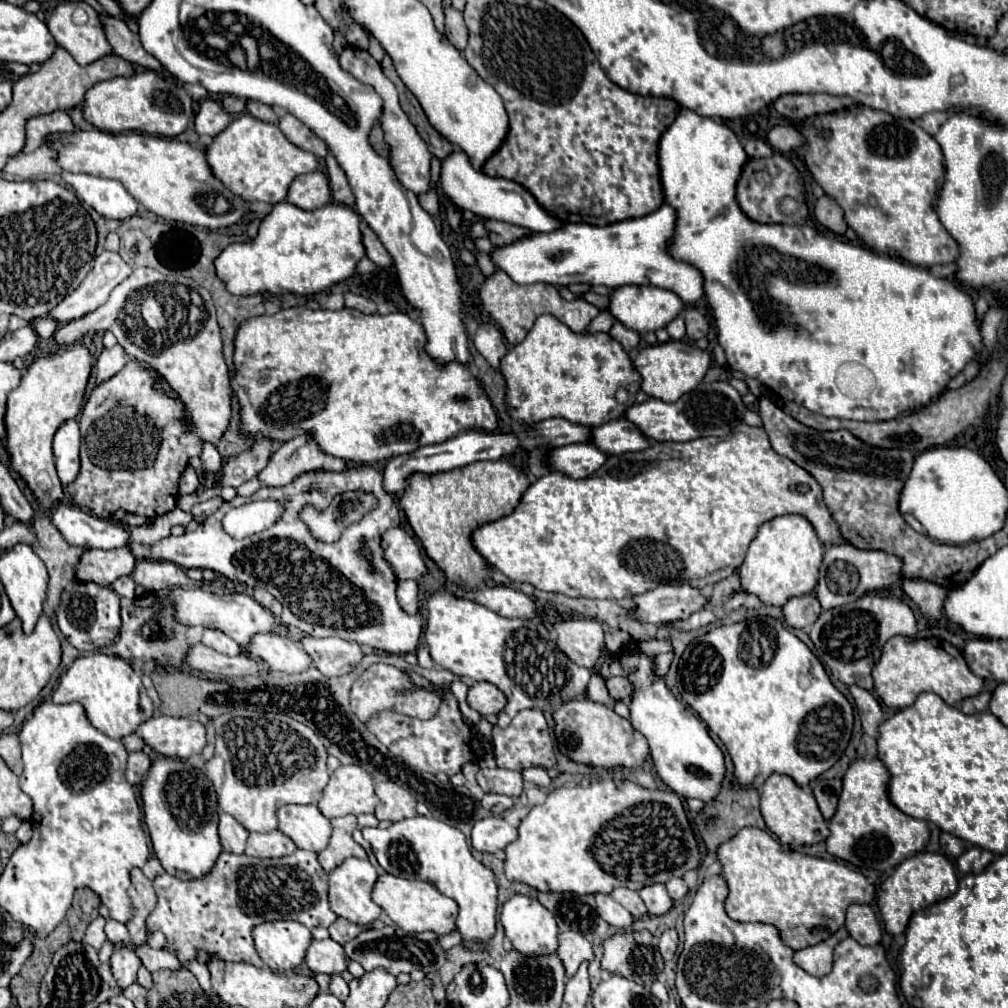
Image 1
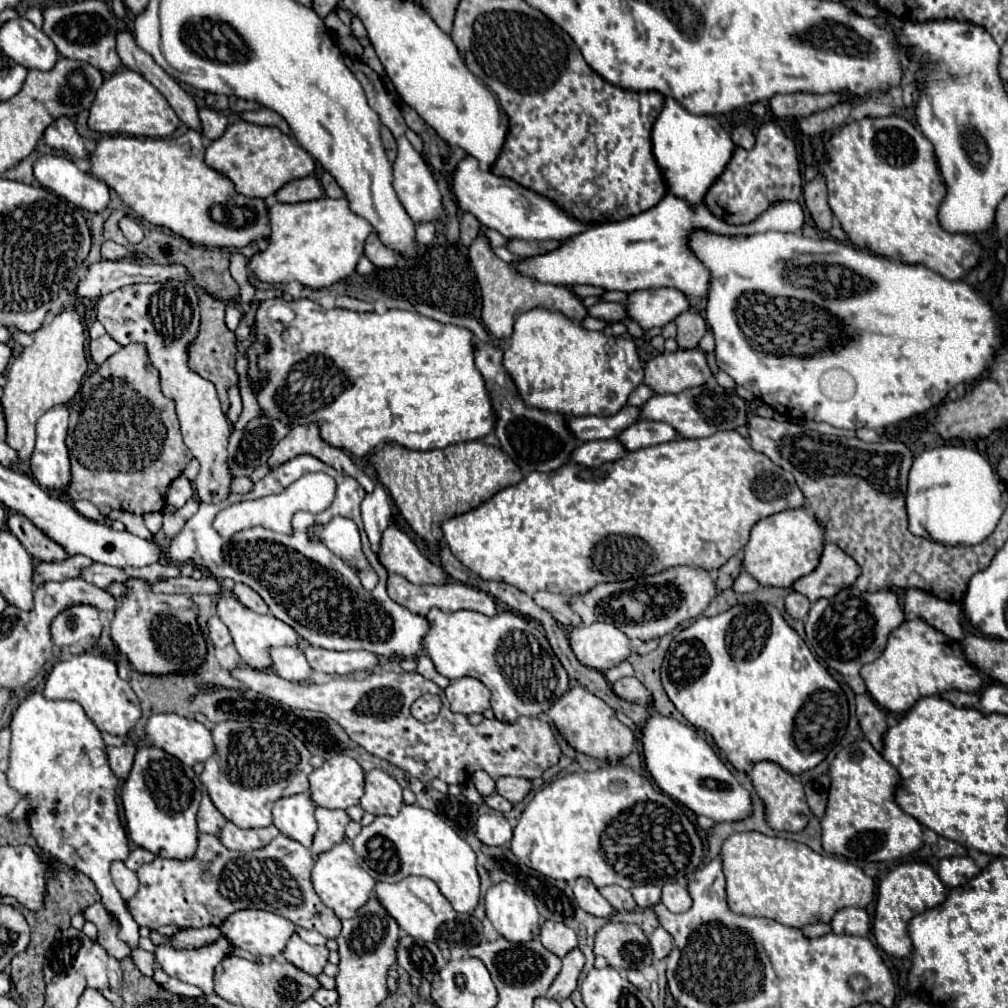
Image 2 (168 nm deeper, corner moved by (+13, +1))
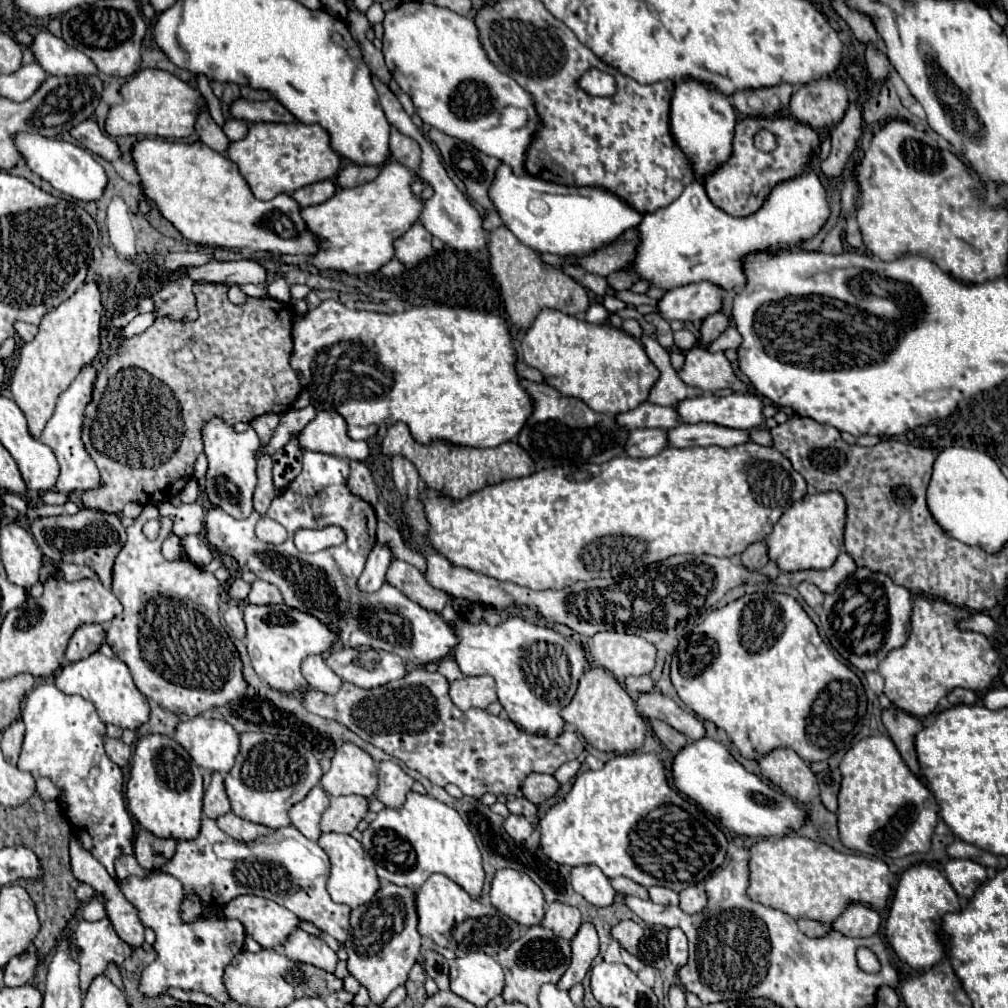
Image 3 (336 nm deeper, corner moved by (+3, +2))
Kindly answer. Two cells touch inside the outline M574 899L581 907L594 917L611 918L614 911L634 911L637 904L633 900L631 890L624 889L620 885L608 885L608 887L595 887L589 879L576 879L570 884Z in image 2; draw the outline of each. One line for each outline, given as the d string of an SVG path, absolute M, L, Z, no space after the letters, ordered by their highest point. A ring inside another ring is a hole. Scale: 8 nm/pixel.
M576 879L571 882L570 887L573 890L574 899L582 910L594 917L605 918L606 921L611 918L615 911L614 907L589 879Z
M608 885L608 887L601 887L598 891L609 903L611 903L611 906L614 907L616 912L632 912L637 908L631 890L624 889L620 885Z

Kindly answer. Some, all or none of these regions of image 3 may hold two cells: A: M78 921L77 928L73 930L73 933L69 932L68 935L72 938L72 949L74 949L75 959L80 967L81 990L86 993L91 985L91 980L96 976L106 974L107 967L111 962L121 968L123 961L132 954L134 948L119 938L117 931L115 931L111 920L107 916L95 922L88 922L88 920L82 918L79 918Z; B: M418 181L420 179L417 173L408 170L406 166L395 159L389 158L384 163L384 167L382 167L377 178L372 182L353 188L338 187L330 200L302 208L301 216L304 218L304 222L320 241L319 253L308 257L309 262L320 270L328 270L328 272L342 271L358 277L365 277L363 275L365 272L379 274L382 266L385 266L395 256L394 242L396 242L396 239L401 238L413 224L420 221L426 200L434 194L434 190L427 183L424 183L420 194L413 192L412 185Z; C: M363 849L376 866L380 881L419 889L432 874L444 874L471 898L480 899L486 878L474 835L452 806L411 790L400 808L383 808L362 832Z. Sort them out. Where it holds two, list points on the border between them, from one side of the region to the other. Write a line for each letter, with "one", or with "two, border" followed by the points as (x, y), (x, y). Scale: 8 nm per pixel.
A: one
B: one
C: one

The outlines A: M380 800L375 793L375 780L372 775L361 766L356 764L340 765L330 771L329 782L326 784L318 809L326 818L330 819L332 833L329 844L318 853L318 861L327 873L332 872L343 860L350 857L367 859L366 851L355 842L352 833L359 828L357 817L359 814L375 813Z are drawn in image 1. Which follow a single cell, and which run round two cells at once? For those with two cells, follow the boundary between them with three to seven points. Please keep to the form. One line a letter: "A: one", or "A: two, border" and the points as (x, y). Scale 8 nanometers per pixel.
A: two, border (357, 816), (347, 814), (330, 819)

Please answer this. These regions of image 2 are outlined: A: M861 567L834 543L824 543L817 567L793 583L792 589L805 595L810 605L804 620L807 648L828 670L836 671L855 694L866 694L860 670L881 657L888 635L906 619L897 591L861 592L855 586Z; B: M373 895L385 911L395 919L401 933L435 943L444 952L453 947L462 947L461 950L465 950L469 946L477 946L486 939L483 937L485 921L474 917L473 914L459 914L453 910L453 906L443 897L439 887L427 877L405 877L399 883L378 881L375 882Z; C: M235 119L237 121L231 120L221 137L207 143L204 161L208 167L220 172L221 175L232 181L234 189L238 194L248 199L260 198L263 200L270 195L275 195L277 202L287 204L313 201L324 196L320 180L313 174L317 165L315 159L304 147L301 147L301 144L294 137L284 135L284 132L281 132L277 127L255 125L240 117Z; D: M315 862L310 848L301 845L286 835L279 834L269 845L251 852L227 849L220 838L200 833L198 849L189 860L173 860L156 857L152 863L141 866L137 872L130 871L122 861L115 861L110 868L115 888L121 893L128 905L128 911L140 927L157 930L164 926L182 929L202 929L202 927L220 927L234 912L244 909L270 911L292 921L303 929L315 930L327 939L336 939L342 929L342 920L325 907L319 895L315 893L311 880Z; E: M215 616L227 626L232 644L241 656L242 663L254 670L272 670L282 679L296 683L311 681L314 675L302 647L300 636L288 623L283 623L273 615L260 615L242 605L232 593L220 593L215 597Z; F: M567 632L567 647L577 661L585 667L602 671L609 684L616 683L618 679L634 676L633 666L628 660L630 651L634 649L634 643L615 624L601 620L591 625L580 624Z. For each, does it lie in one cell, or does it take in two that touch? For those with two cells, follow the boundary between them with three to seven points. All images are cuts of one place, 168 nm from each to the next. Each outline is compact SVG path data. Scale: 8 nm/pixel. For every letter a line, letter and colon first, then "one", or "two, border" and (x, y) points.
A: two, border (854, 586), (843, 588), (830, 598), (818, 598), (811, 603)
B: one
C: two, border (312, 174), (289, 180), (274, 194)
D: two, border (136, 872), (138, 887), (127, 902)
E: two, border (300, 645), (273, 646), (268, 651), (272, 669)
F: two, border (627, 660), (624, 659), (603, 672)

